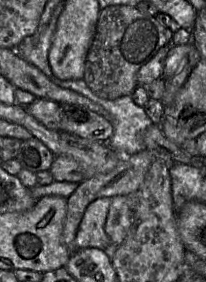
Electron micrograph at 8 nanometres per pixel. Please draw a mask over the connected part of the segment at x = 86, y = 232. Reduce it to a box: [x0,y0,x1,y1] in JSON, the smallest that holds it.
[75,197,118,257]

